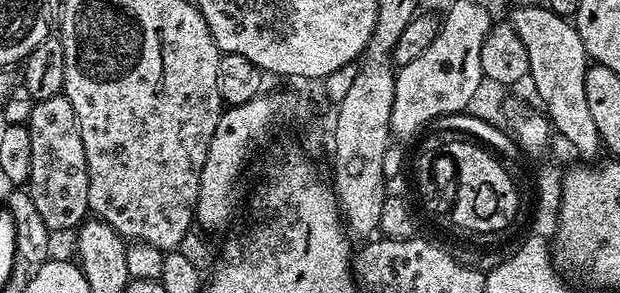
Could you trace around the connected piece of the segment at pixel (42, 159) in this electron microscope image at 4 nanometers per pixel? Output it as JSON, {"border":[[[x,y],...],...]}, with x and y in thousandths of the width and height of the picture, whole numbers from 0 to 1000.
{"border":[[[100,317],[65,338],[53,358],[53,386],[40,427],[47,440],[47,485],[53,491],[47,614],[53,703],[84,795],[119,792],[144,734],[144,577],[118,358],[111,358],[106,324]]]}

